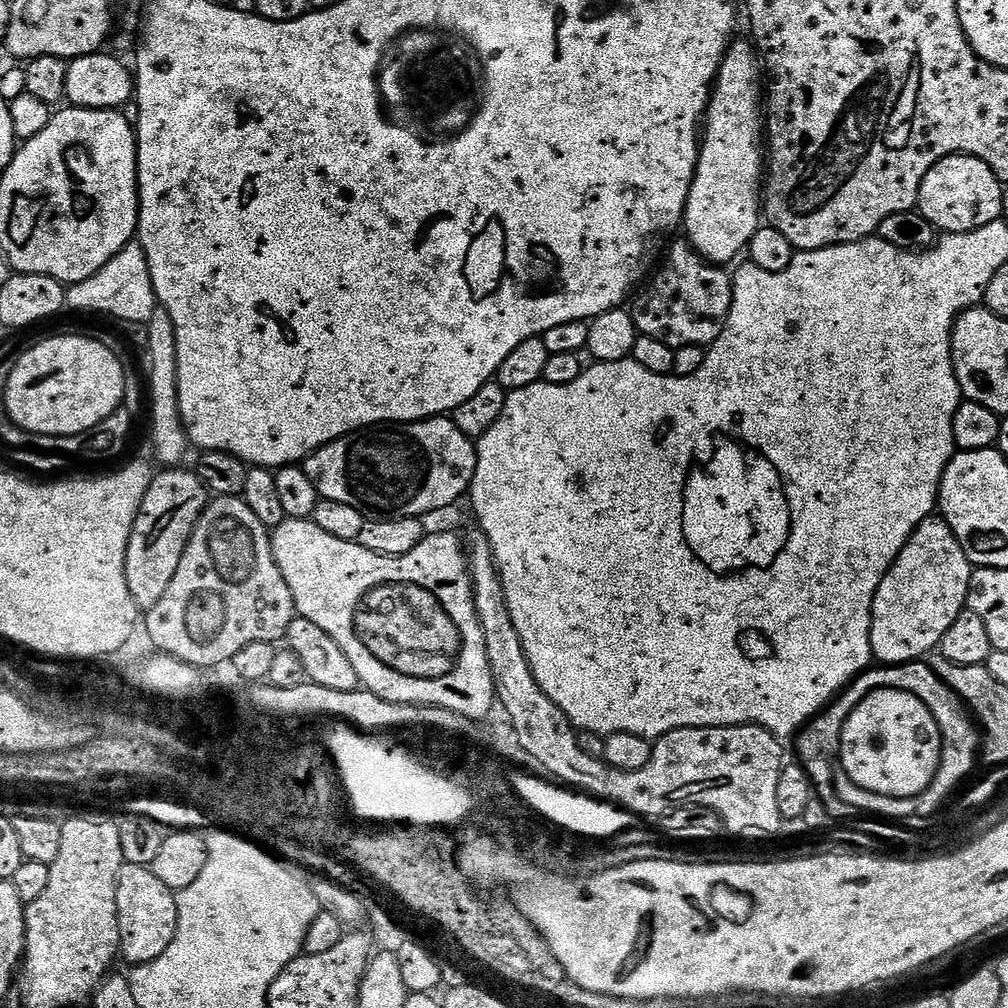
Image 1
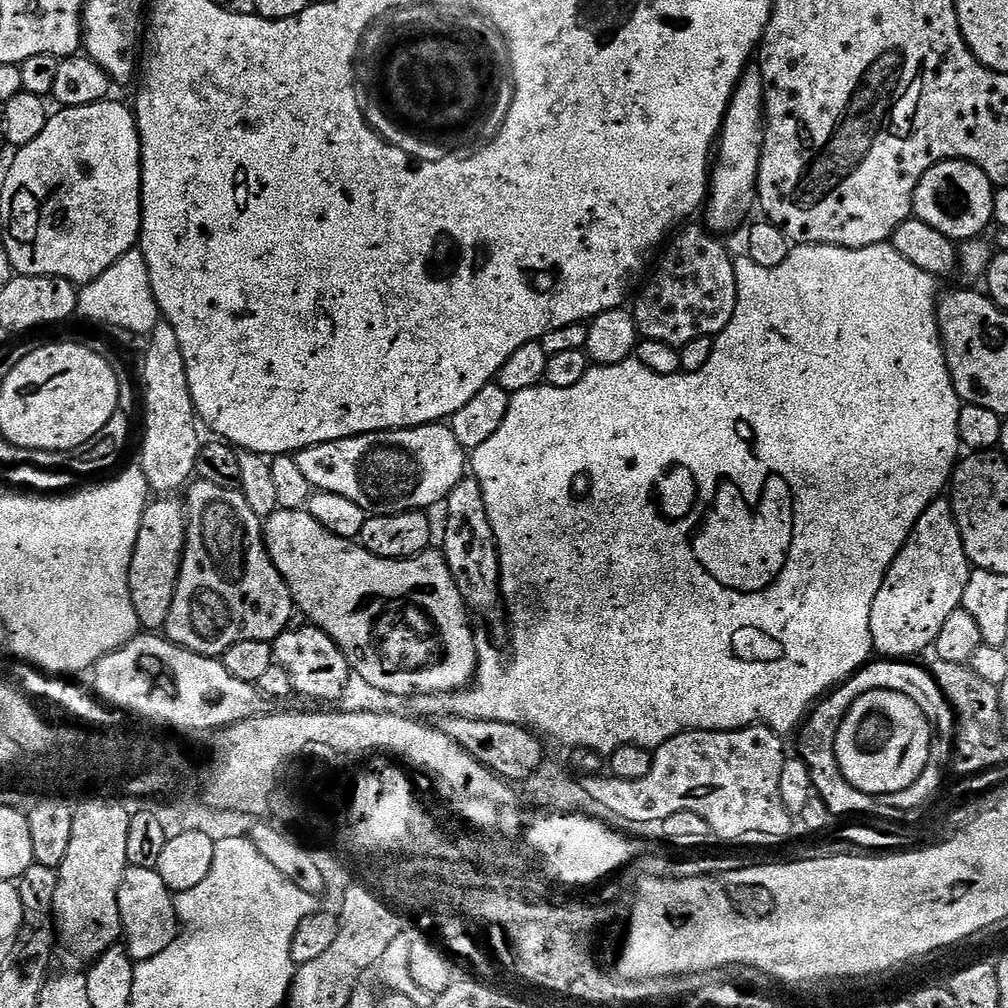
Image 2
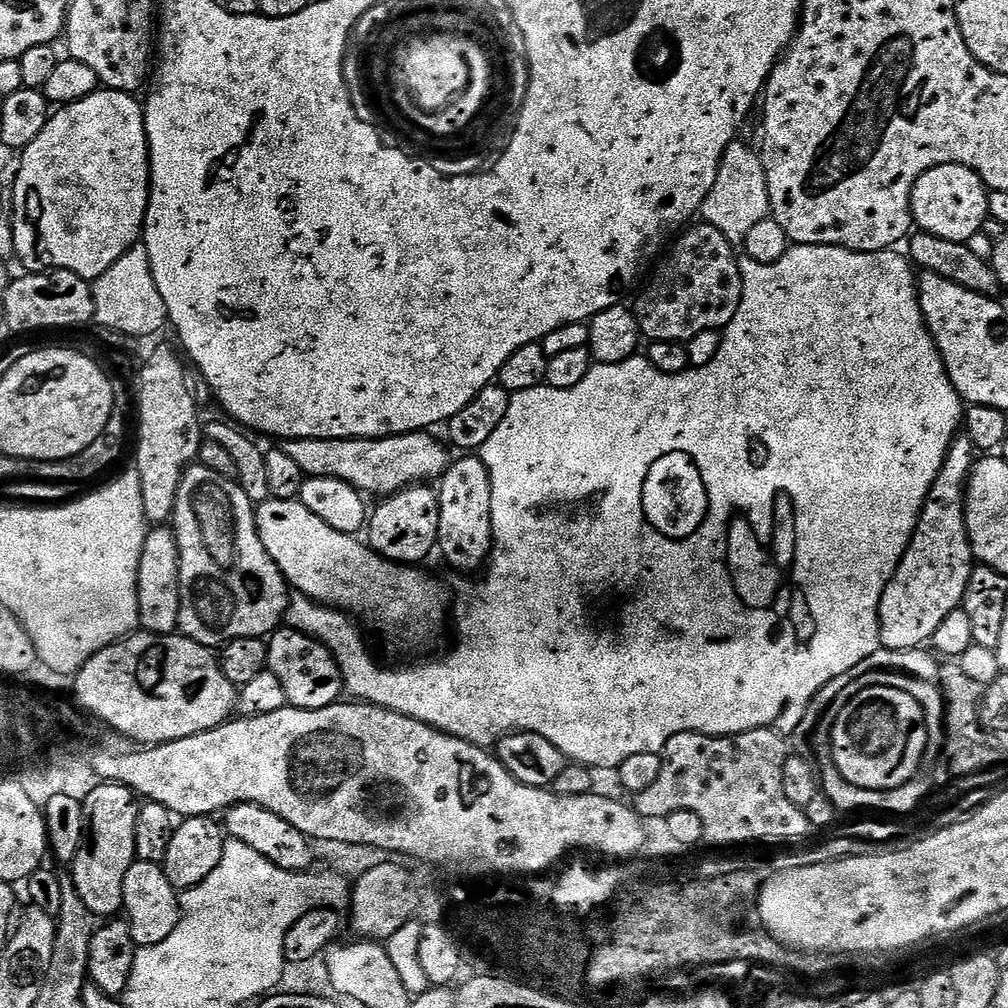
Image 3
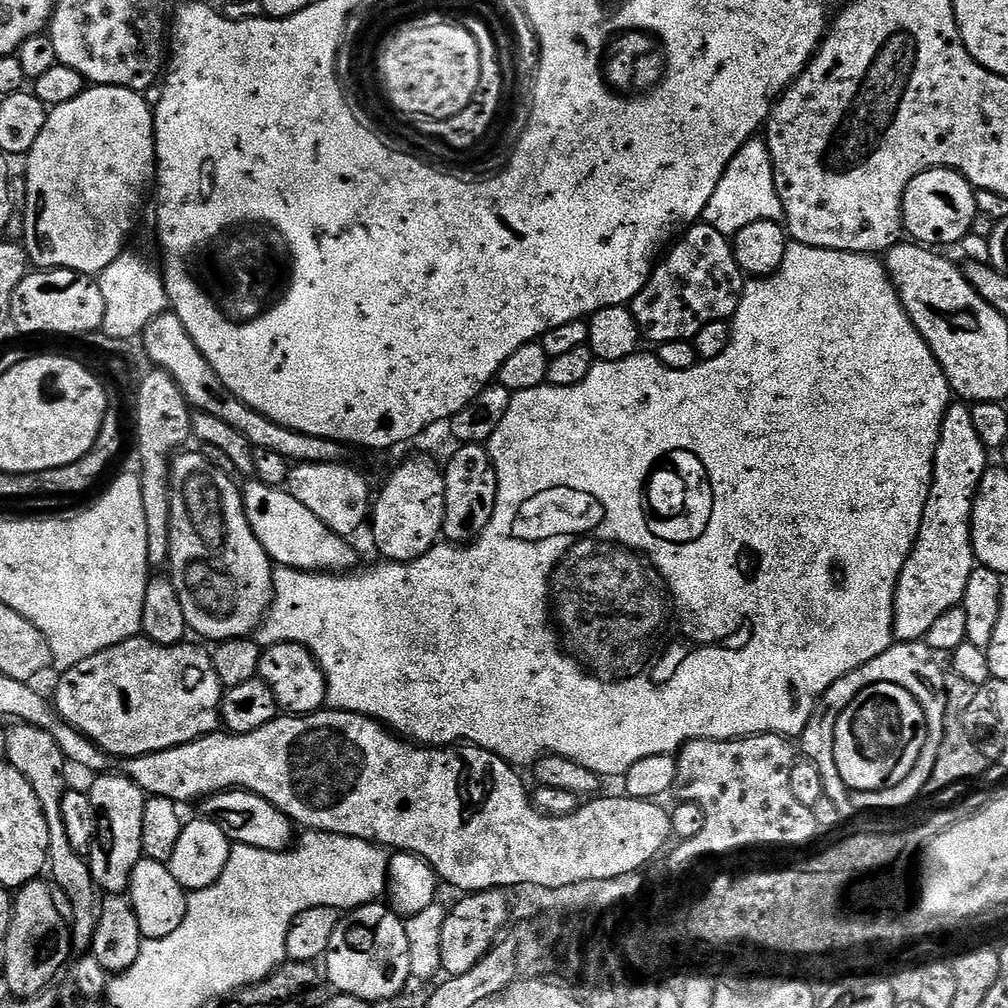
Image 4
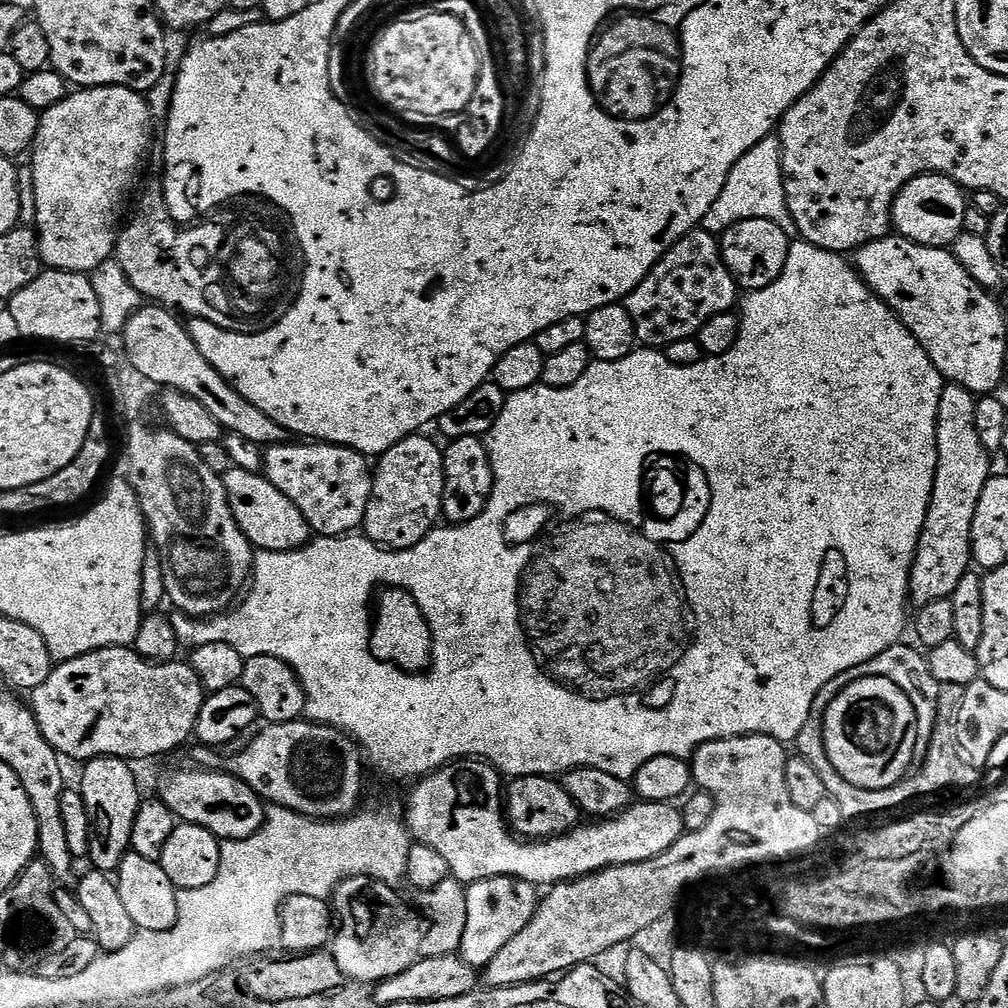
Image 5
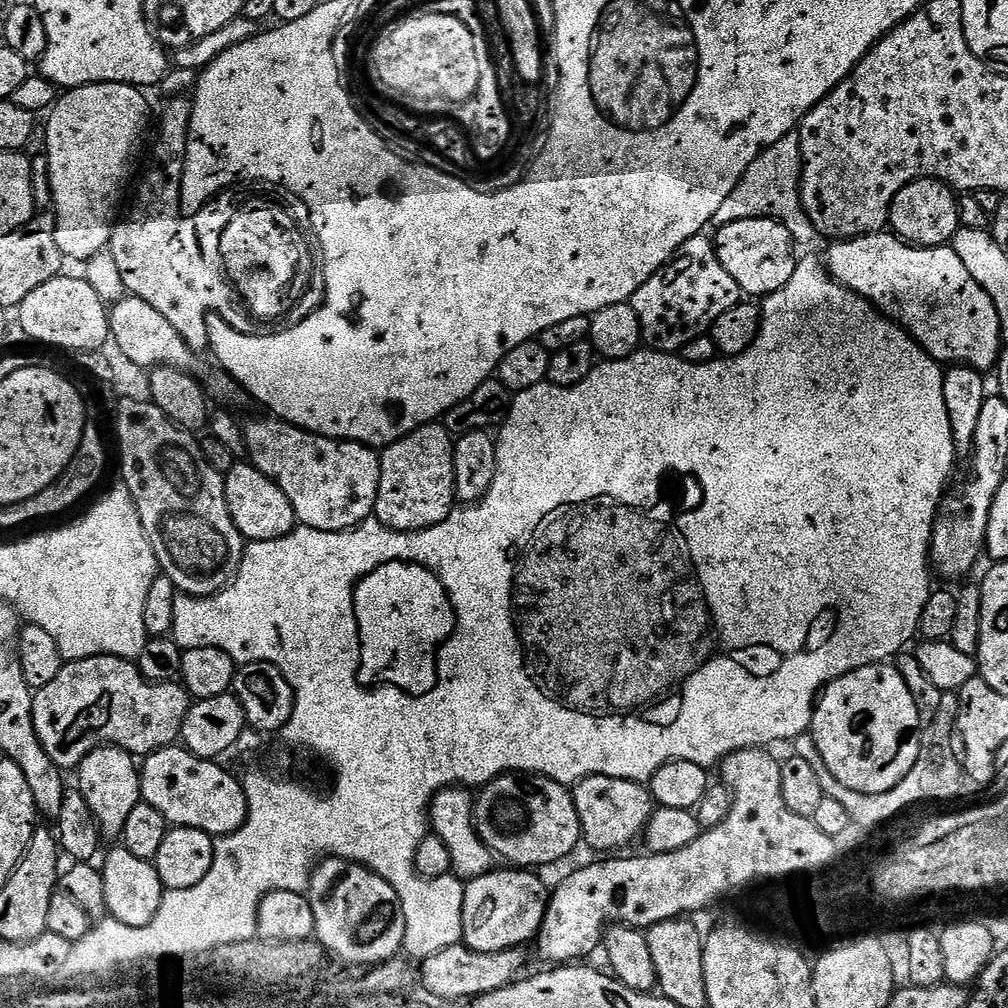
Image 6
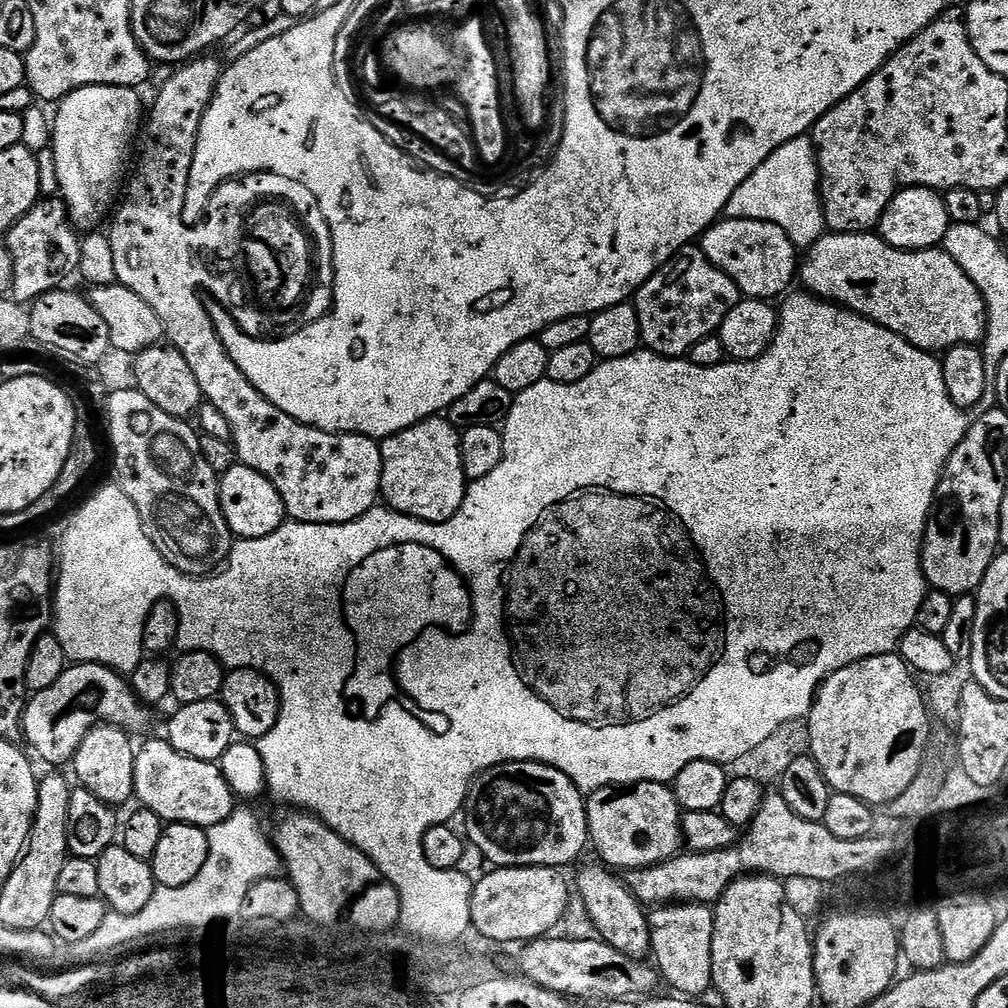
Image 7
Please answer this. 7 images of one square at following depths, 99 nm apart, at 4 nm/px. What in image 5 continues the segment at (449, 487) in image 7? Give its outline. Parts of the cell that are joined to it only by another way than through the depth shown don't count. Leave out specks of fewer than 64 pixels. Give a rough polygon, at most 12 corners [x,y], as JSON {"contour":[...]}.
{"contour":[[402,438],[375,461],[363,535],[413,548],[442,520],[444,448]]}

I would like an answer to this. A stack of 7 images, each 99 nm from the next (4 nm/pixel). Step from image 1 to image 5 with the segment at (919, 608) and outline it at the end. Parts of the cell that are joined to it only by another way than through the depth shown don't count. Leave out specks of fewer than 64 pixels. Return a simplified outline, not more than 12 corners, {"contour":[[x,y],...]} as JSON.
{"contour":[[938,392],[938,466],[908,583],[917,609],[973,563],[994,472],[977,393]]}

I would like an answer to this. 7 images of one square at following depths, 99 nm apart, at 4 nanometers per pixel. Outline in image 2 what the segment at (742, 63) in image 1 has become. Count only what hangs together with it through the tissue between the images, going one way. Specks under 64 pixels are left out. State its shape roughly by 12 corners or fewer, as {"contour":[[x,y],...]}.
{"contour":[[745,72],[718,137],[706,224],[738,227],[757,203],[764,74]]}

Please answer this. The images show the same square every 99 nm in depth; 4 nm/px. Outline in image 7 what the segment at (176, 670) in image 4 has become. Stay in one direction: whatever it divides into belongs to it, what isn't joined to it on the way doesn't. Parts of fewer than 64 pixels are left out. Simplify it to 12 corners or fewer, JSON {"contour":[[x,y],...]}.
{"contour":[[65,667],[24,705],[27,747],[65,764],[100,724],[137,734],[149,705],[121,673]]}

